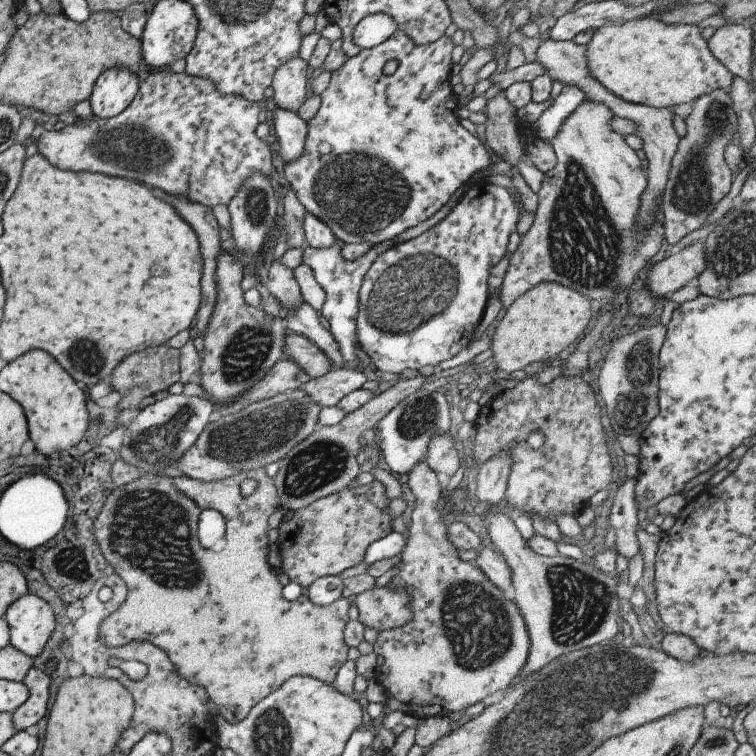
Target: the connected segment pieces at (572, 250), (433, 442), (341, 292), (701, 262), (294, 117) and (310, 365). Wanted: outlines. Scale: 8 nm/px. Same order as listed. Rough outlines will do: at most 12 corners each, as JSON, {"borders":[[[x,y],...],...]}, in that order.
{"borders":[[[586,98],[551,140],[500,290],[602,304],[660,250],[642,154]],[[448,432],[432,435],[425,461],[441,480],[460,465]],[[394,239],[355,260],[345,245],[303,247],[325,292],[320,315],[339,344],[344,368],[357,369],[356,317],[364,275]],[[691,244],[657,262],[645,277],[654,297],[668,297],[706,266]],[[273,110],[281,156],[304,152],[307,122],[296,111]],[[285,336],[284,358],[311,379],[332,370],[309,338]]]}

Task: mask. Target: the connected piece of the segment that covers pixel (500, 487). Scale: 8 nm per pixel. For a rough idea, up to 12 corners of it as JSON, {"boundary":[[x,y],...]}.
{"boundary":[[504,449],[481,464],[480,501],[496,506],[505,497],[512,463]]}

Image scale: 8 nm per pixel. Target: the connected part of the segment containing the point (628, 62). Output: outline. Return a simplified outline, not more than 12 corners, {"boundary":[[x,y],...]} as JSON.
{"boundary":[[696,25],[598,27],[587,68],[622,100],[672,109],[733,74]]}

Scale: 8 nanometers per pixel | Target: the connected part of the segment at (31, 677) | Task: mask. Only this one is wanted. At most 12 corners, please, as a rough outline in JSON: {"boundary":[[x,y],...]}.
{"boundary":[[36,667],[22,682],[29,697],[12,713],[14,728],[40,722],[48,710],[50,676]]}

